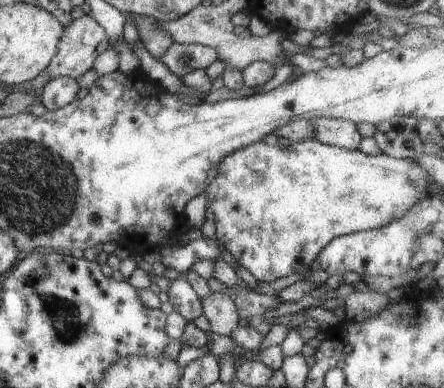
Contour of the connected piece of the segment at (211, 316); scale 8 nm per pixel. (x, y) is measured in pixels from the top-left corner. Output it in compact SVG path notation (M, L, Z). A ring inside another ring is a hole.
M211 292L200 302L202 314L209 322L210 331L221 337L231 336L239 319L232 298L221 292Z

